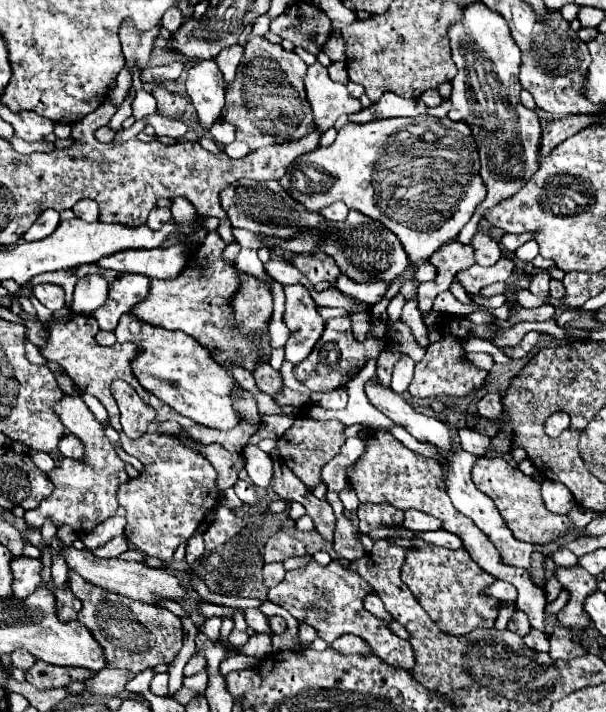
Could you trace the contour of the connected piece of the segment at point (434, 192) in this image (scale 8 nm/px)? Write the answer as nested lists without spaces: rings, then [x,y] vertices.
[[[430,115],[420,117],[396,117],[378,119],[372,123],[346,123],[336,141],[330,147],[318,147],[312,153],[300,155],[280,179],[280,185],[298,201],[308,207],[308,211],[320,211],[334,201],[344,201],[348,209],[356,209],[384,227],[388,227],[404,245],[410,267],[416,265],[416,281],[432,281],[436,277],[436,267],[428,257],[446,241],[454,239],[460,229],[470,221],[474,209],[484,201],[486,187],[480,177],[478,147],[472,137],[468,123],[450,121],[448,117],[436,119]]]

